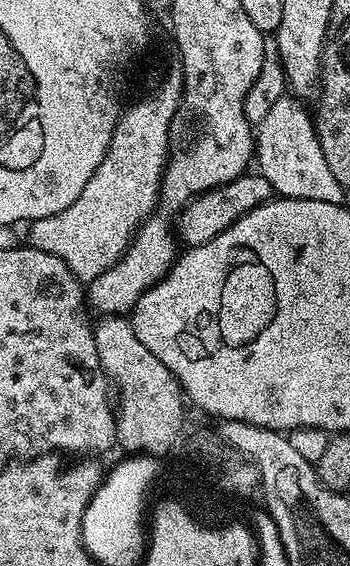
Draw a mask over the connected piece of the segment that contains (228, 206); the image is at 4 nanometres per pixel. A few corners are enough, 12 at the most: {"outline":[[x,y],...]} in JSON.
{"outline":[[245,173],[189,199],[175,216],[185,248],[200,247],[273,198]]}

